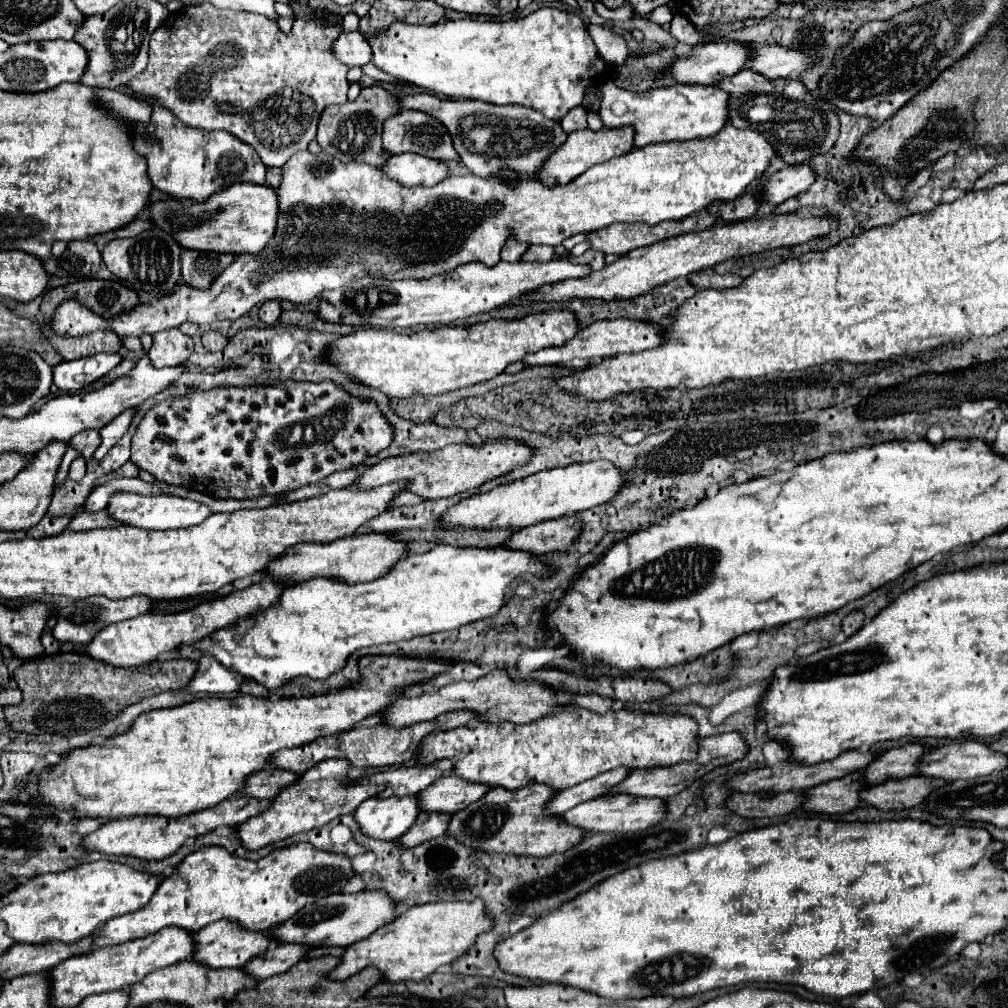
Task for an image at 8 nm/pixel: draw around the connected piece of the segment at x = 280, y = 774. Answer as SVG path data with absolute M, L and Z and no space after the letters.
M262 769L246 779L242 795L256 799L270 799L274 793L278 793L278 785L284 785L286 781L294 781L294 777L296 775L286 769Z

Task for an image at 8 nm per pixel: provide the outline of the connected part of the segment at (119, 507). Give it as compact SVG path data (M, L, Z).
M114 493L106 505L108 515L128 527L138 527L138 529L156 529L156 531L164 531L164 529L178 529L178 527L190 527L198 521L204 521L212 511L198 501L192 499L184 499L184 497L174 497L174 495L138 495L138 493Z

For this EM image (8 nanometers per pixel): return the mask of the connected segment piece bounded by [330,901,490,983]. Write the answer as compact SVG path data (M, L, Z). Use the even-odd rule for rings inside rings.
M482 901L414 905L394 921L376 929L370 937L346 947L338 967L330 971L330 977L348 979L366 967L376 967L382 973L384 983L422 981L438 967L456 961L474 945L478 933L484 933L486 929L490 929L490 919L484 913Z

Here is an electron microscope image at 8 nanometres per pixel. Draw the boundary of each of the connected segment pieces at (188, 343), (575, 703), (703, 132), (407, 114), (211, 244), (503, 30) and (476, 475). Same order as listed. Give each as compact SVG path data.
M166 329L154 335L154 345L148 351L148 355L154 361L154 365L170 367L186 363L192 351L194 351L192 337L184 335L180 329Z
M574 695L564 705L566 707L582 707L582 709L588 709L588 711L594 711L594 713L604 713L604 711L610 711L612 703L614 703L612 699L600 697L600 695Z
M606 79L602 83L602 107L600 107L600 119L604 127L608 129L622 129L632 127L634 129L634 147L644 147L650 143L664 143L664 141L690 141L690 139L704 139L714 133L718 133L726 119L728 119L728 93L718 89L716 85L670 85L670 87L658 87L650 89L646 93L632 93L618 89L612 79Z
M404 109L392 117L388 117L382 125L382 147L390 155L400 155L400 153L418 153L430 159L458 159L458 153L452 147L450 135L446 133L446 127L440 121L434 121L434 117L426 113L418 113L412 109Z
M234 183L216 191L204 203L184 207L178 199L162 199L150 203L150 221L162 231L170 233L184 249L214 251L214 253L258 253L270 237L278 219L276 189L254 183Z
M542 7L516 21L444 21L438 25L408 25L394 21L386 31L376 31L368 37L372 47L372 63L420 89L444 95L452 100L480 100L492 105L522 105L540 111L548 119L562 119L570 109L582 103L582 95L604 71L604 63L594 41L586 33L584 21L576 13L564 13L552 7Z
M510 439L490 441L476 447L448 445L446 449L438 449L434 453L406 453L400 457L384 459L378 465L366 467L356 479L354 487L358 491L370 491L378 485L406 481L406 491L412 491L424 499L442 499L442 497L452 497L456 493L464 493L468 489L480 487L488 479L508 473L510 469L522 465L522 461L526 461L528 455L530 455L530 449L526 445Z

